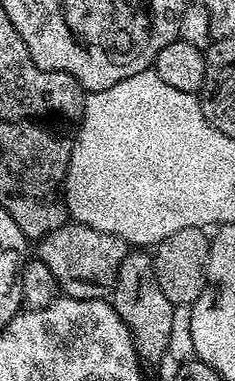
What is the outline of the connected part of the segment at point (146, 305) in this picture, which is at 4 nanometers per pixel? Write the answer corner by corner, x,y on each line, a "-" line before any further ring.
132,249
121,260
121,268
117,272
115,286
109,295
111,307
121,316
121,320
129,328
135,352
144,363
164,360
168,353
167,345
172,331
173,314
169,296
161,292
161,284
157,284
155,275
155,259
146,249

